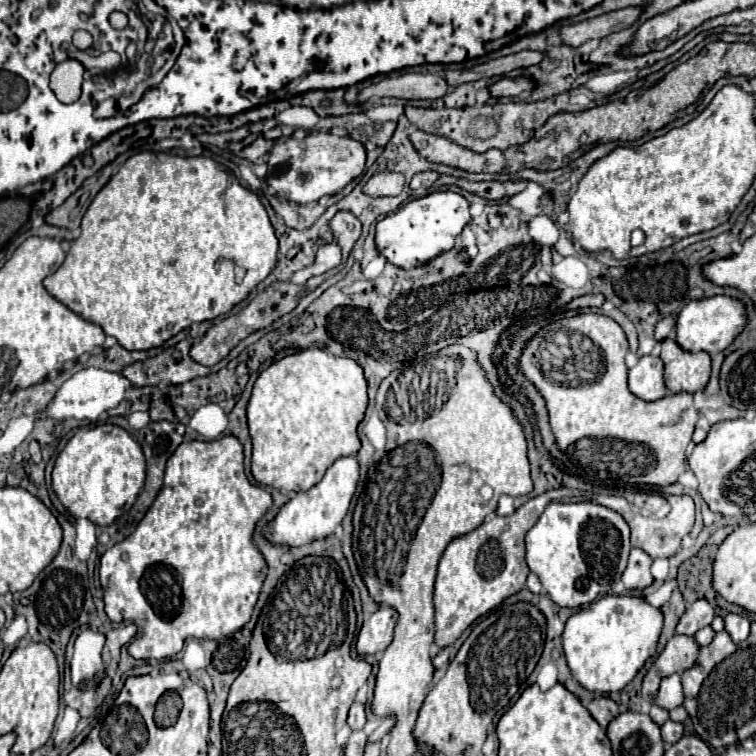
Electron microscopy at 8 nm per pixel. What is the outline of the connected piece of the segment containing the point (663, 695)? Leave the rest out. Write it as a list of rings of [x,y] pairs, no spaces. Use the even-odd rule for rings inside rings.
[[[672,674],[672,676],[662,678],[654,702],[656,702],[658,706],[666,708],[666,710],[672,710],[672,708],[676,708],[676,706],[682,706],[684,694],[682,694],[680,674]]]

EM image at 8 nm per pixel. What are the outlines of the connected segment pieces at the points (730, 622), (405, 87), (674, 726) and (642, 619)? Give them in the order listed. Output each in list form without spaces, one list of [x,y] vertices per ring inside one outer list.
[[[728,614],[724,618],[726,622],[726,632],[730,634],[730,638],[734,640],[734,644],[740,644],[742,640],[748,638],[748,632],[750,632],[750,620],[746,616],[740,616],[740,614]]]
[[[414,72],[400,74],[396,78],[384,78],[378,84],[366,86],[354,100],[354,104],[366,104],[370,100],[392,96],[392,98],[404,98],[404,100],[414,100],[414,98],[442,98],[450,86],[442,76],[420,76]]]
[[[668,720],[668,722],[662,724],[662,738],[664,738],[664,742],[666,742],[668,746],[676,744],[676,742],[682,738],[682,734],[684,734],[682,724],[672,722],[672,720]]]
[[[602,596],[590,606],[574,612],[562,634],[572,676],[590,692],[610,694],[622,690],[656,652],[662,622],[662,612],[636,596]]]

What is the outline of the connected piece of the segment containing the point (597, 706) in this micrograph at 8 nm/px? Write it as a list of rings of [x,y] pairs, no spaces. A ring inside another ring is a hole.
[[[608,696],[594,698],[594,700],[588,704],[588,712],[592,714],[592,718],[594,718],[602,728],[606,728],[608,722],[618,714],[618,704],[616,704],[614,700],[610,700]]]

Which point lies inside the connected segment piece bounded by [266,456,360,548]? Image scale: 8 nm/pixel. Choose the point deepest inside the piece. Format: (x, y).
(314, 514)

